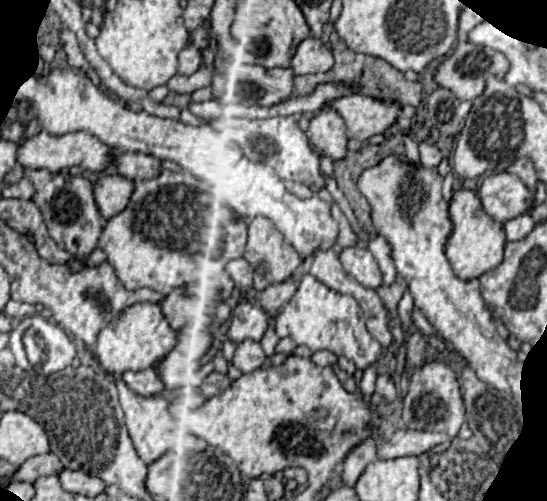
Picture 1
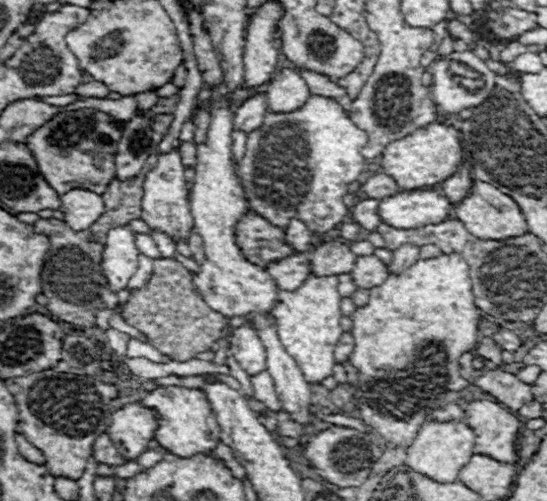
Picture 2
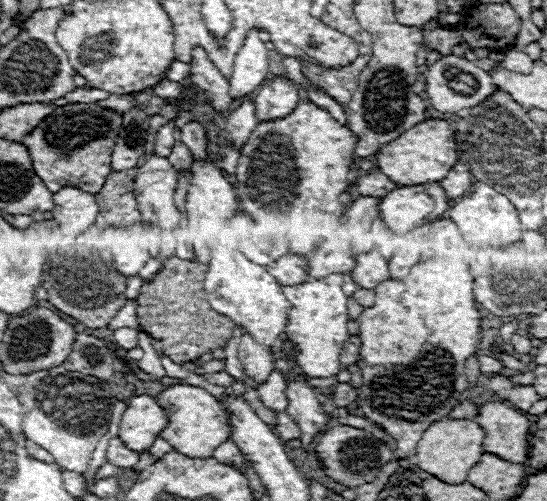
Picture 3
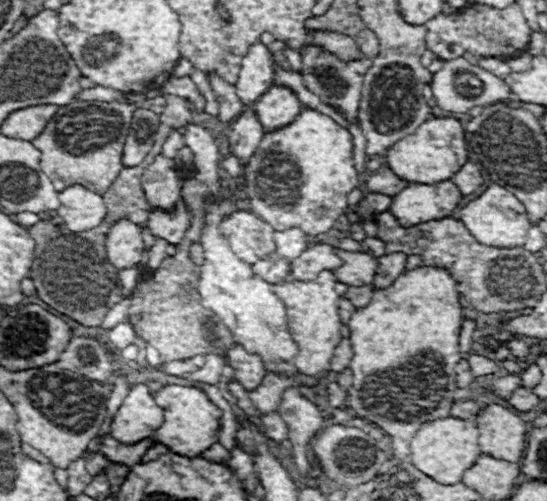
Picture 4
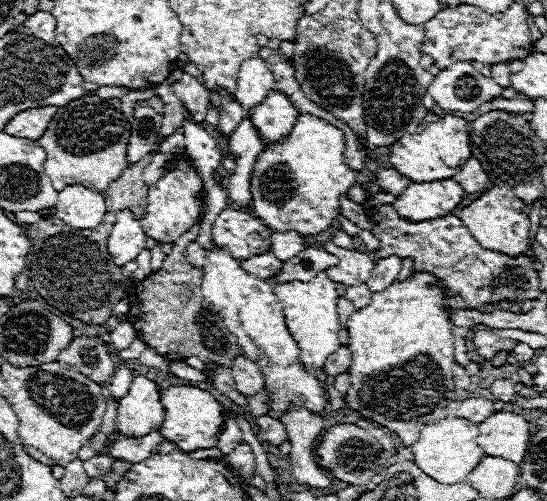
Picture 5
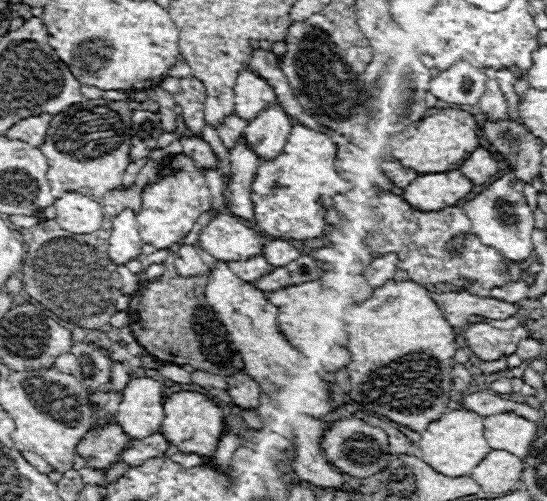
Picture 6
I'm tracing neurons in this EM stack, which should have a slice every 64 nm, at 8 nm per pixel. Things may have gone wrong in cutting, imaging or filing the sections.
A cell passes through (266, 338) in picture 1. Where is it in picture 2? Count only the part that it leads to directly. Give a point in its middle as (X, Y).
(347, 287)

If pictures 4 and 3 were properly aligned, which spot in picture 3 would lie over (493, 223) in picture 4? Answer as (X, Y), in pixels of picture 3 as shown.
(486, 223)

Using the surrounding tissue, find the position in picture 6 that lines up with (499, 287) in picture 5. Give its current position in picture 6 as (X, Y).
(502, 281)

